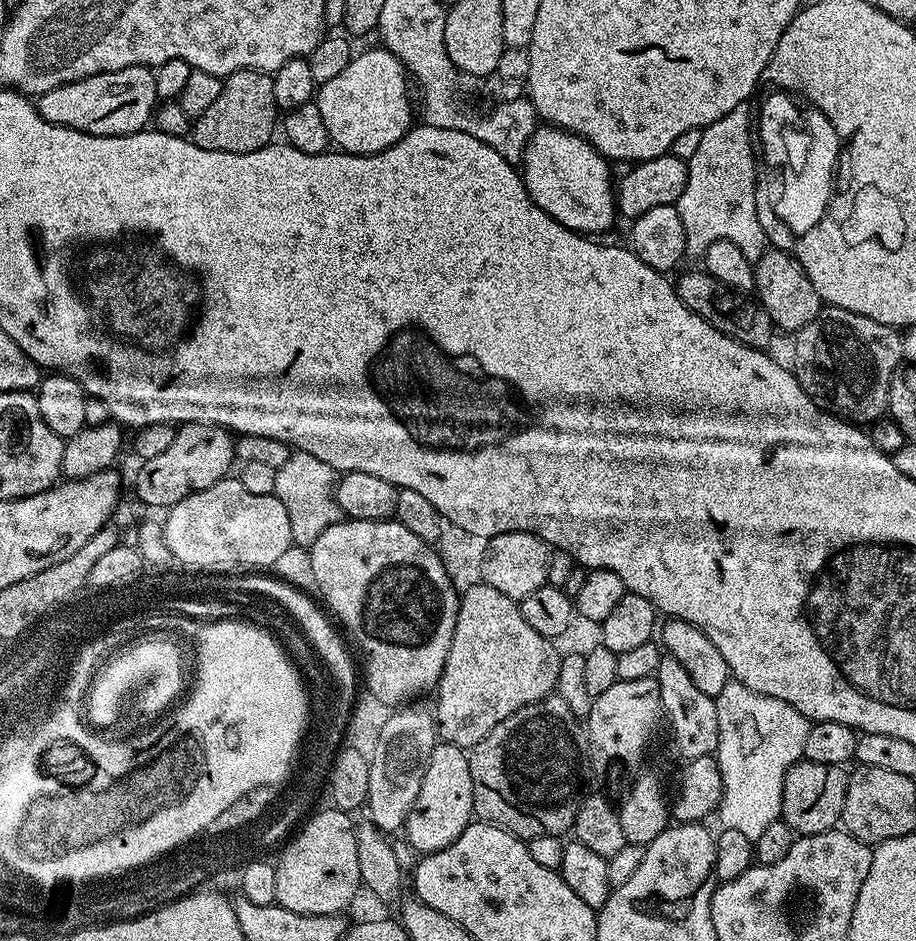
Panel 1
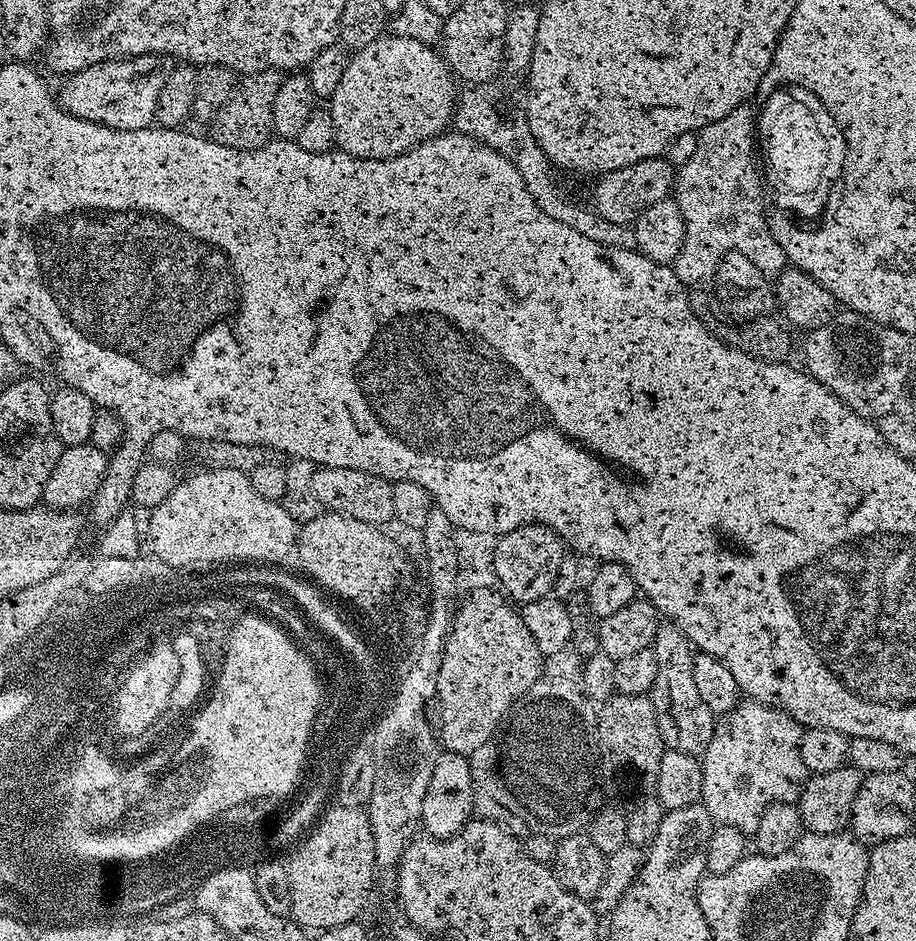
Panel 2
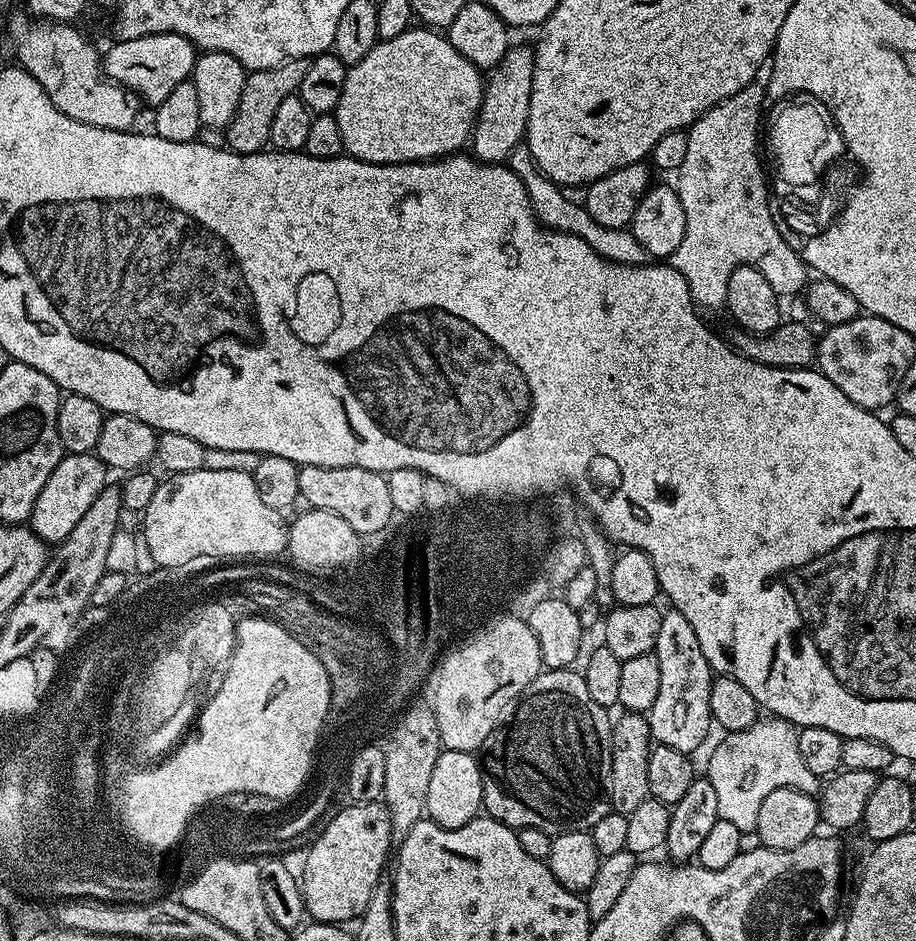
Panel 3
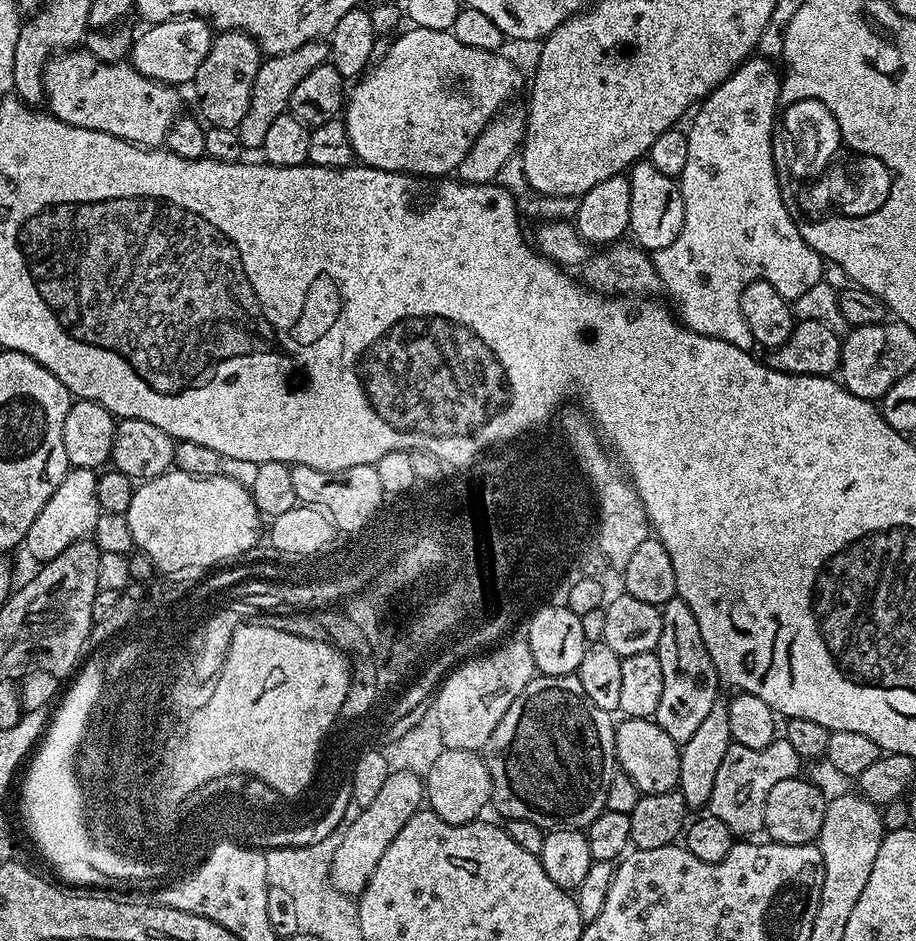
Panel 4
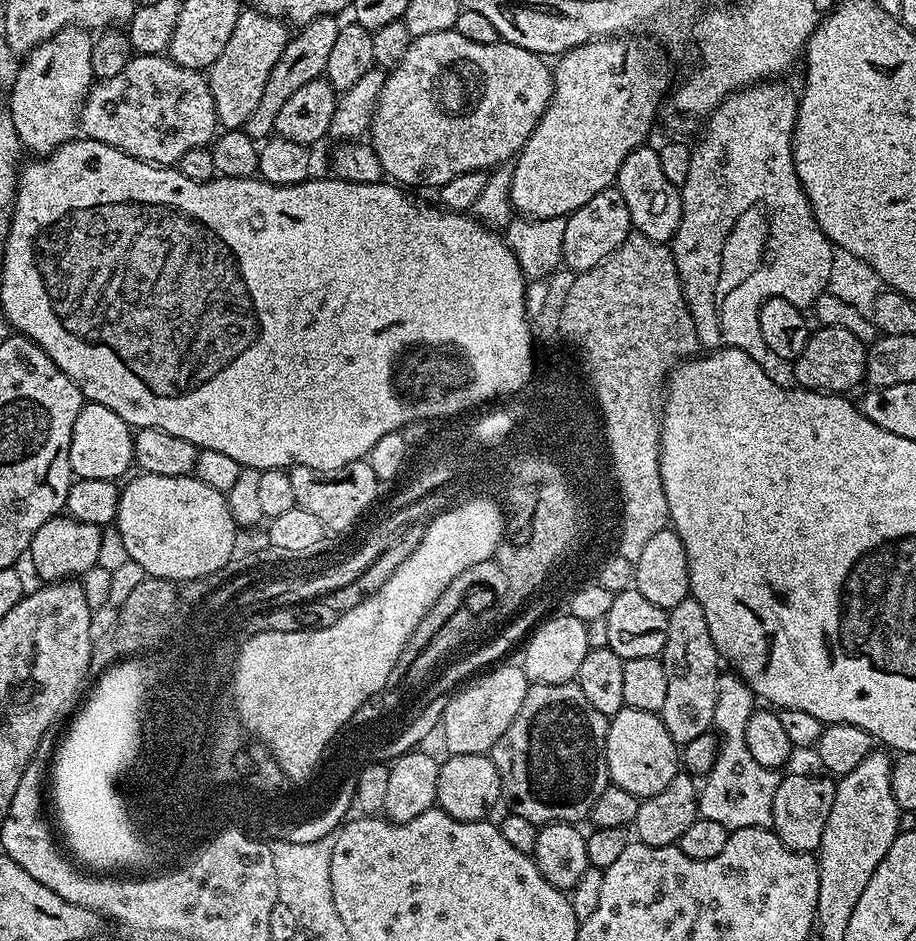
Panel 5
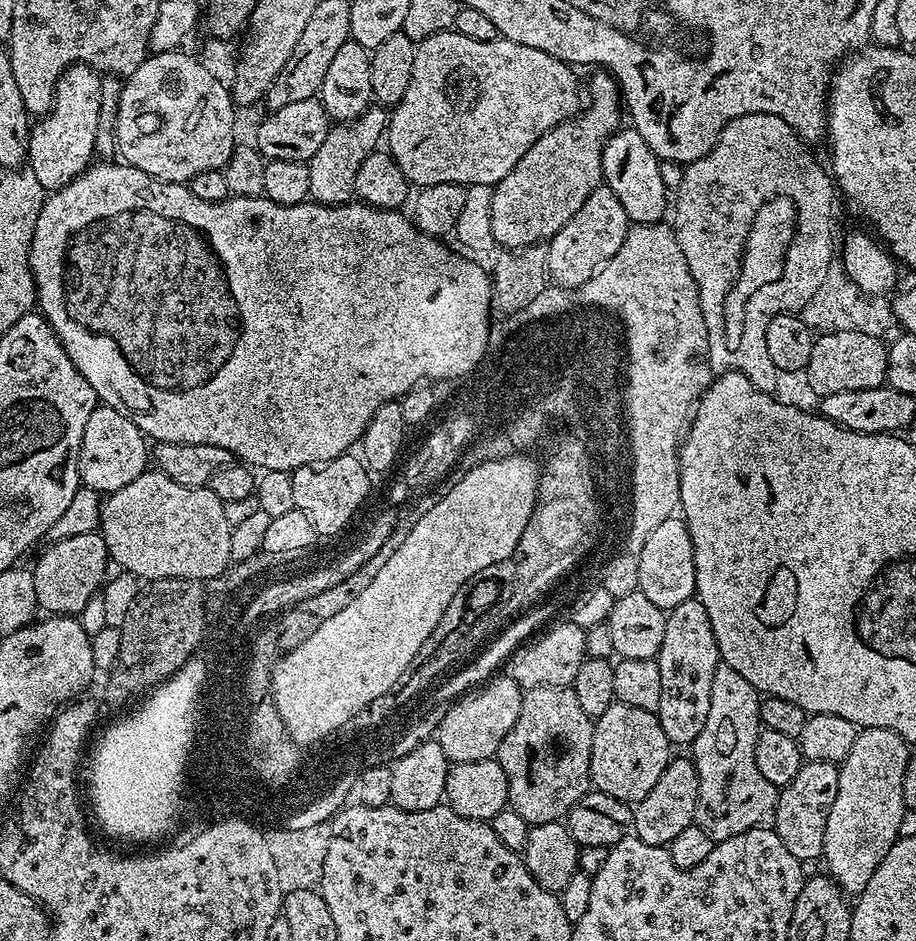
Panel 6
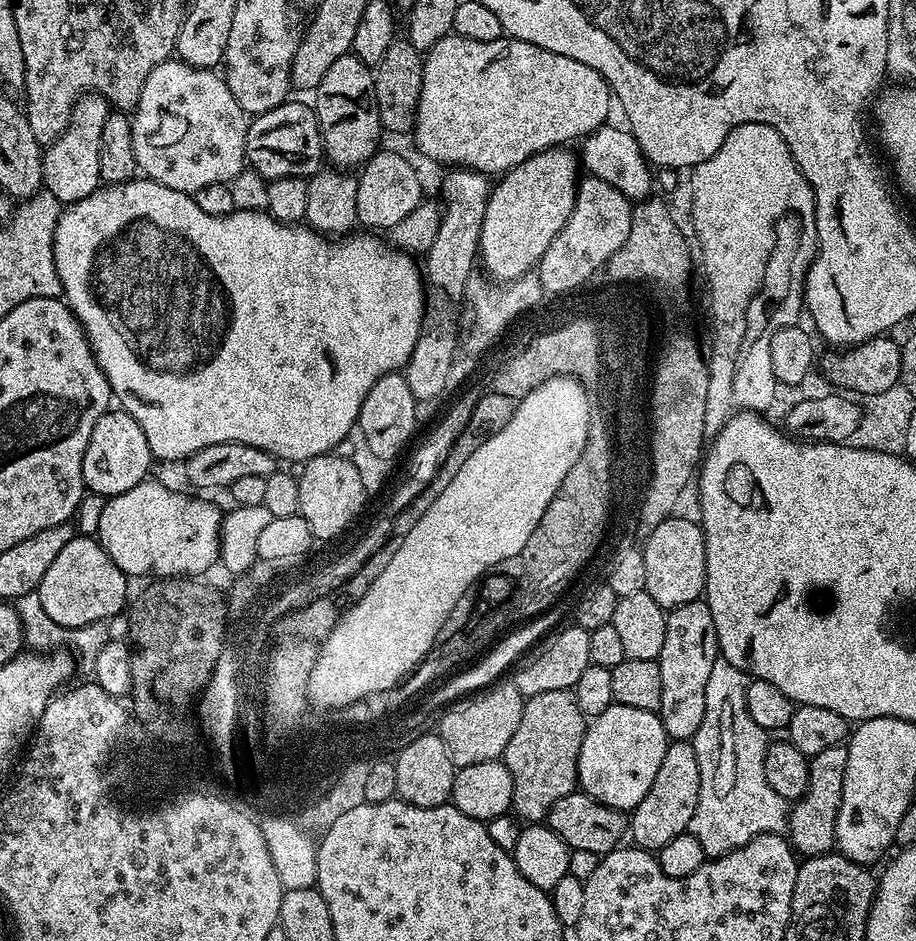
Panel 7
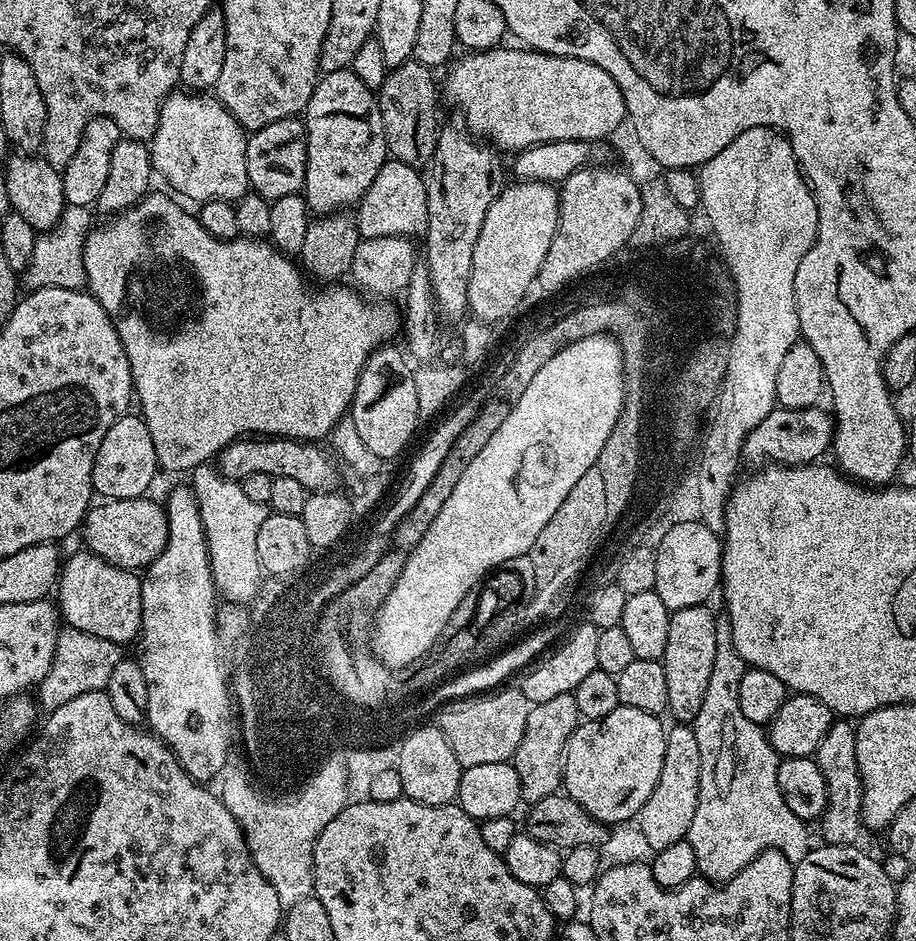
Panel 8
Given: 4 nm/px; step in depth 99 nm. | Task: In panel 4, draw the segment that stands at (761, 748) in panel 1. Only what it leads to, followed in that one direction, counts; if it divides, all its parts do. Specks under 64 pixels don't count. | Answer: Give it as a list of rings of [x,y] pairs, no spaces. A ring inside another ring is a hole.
[[[777,738],[762,750],[750,750],[746,746],[733,743],[718,766],[718,778],[714,778],[714,794],[710,801],[711,815],[716,816],[737,837],[744,838],[747,832],[760,832],[764,826],[766,794],[776,783],[791,776],[800,776],[802,770],[800,755],[790,746],[786,738]]]

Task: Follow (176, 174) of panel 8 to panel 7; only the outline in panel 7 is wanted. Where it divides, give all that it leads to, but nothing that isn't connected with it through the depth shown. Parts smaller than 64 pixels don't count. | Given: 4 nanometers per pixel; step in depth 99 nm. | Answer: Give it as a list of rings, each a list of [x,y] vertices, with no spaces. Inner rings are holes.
[[[169,58],[166,62],[162,62],[146,78],[142,94],[136,103],[134,111],[131,113],[130,123],[132,126],[132,137],[134,138],[134,156],[139,171],[149,180],[156,180],[162,186],[170,186],[170,190],[194,194],[198,190],[202,190],[204,186],[214,186],[215,184],[231,185],[235,177],[240,172],[245,171],[246,157],[244,147],[246,146],[246,134],[248,133],[250,120],[242,110],[242,106],[238,106],[238,102],[234,102],[234,94],[230,94],[223,75],[217,74],[215,71],[207,68],[195,68],[179,58]]]

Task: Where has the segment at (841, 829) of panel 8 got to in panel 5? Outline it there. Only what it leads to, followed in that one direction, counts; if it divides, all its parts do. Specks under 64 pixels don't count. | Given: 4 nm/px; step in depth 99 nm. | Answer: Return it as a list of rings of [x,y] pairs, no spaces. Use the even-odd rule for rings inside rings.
[[[796,772],[779,781],[772,799],[771,831],[790,850],[815,853],[822,842],[822,830],[826,830],[826,818],[830,818],[830,806],[834,806],[837,781],[831,775],[807,776]]]

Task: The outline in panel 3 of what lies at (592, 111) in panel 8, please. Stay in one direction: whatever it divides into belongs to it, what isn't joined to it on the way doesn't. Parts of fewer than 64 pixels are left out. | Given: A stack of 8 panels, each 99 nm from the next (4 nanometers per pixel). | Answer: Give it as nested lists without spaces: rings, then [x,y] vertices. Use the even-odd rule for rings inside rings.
[[[412,26],[406,32],[398,34],[396,38],[380,40],[372,47],[370,54],[366,54],[366,58],[362,58],[362,62],[349,67],[346,74],[346,86],[342,86],[342,98],[338,98],[338,106],[334,115],[338,122],[338,130],[342,130],[344,151],[347,155],[353,156],[355,160],[365,160],[371,164],[413,164],[419,160],[438,160],[459,153],[463,149],[460,147],[463,144],[465,147],[469,143],[472,130],[476,127],[476,115],[480,113],[482,106],[485,83],[486,80],[481,69],[476,68],[474,62],[462,58],[462,54],[458,54],[458,50],[454,50],[447,35],[427,26]]]

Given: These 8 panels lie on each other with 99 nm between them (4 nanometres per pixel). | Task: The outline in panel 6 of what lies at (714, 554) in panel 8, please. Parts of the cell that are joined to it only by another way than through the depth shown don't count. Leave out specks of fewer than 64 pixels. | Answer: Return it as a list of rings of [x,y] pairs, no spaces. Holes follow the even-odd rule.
[[[673,514],[659,523],[645,539],[638,562],[638,591],[646,594],[654,606],[670,610],[696,595],[696,571],[694,570],[694,546],[683,519]]]

